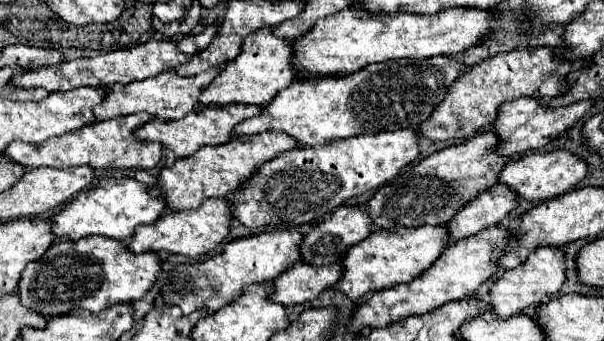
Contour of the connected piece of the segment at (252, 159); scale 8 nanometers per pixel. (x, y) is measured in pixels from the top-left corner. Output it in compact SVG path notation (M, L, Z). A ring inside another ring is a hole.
M266 130L254 136L234 136L232 142L220 146L204 146L196 154L180 158L172 166L164 168L160 172L156 190L162 192L168 208L190 210L200 206L206 198L228 198L228 194L234 194L248 178L252 178L258 166L294 148L304 148L304 144L276 130Z

